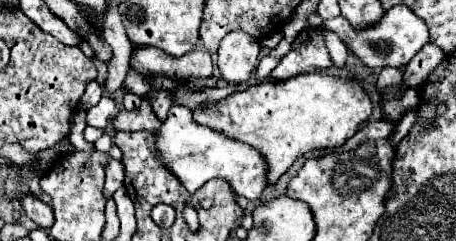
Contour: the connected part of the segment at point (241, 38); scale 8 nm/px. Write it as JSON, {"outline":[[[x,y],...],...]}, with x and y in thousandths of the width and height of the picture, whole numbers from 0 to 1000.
{"outline":[[[533,124],[502,133],[476,207],[476,274],[502,349],[533,357],[559,299],[568,249],[568,174]]]}

